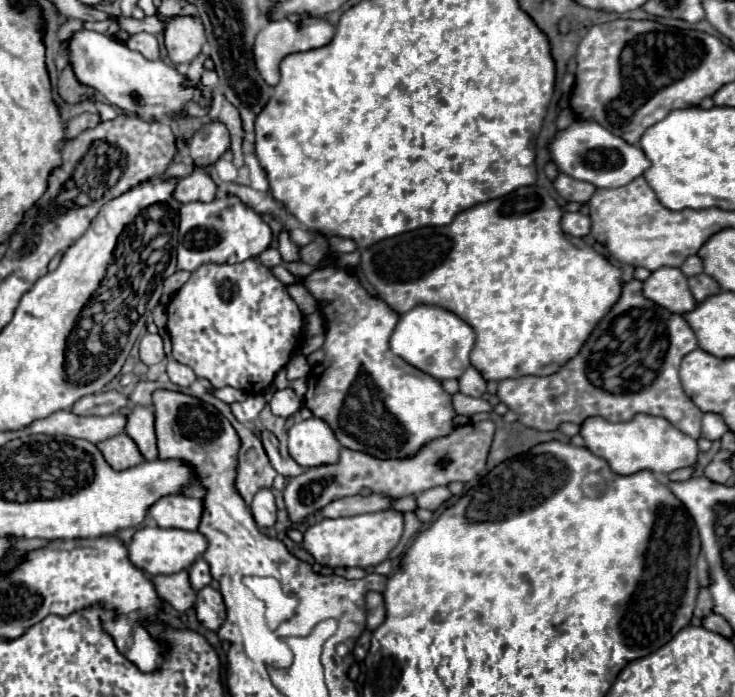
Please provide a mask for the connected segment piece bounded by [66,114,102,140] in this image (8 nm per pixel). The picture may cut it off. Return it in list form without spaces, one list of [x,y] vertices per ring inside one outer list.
[[[80,114],[80,116],[76,116],[76,118],[72,118],[72,120],[68,120],[68,126],[66,126],[66,138],[76,138],[78,134],[82,134],[84,130],[90,130],[90,128],[94,128],[94,126],[98,126],[102,120],[100,120],[100,116],[98,114]]]

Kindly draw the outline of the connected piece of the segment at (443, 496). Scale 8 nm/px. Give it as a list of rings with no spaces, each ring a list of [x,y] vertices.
[[[442,486],[442,488],[430,488],[426,492],[422,492],[416,500],[418,500],[418,506],[420,508],[426,508],[426,510],[438,510],[446,500],[452,498],[452,492],[448,490],[448,486]]]

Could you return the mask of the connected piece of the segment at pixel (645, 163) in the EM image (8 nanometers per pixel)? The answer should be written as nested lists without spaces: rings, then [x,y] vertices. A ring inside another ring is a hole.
[[[576,120],[572,122],[564,132],[556,132],[552,144],[550,144],[550,154],[556,166],[576,178],[594,184],[596,188],[620,188],[642,176],[646,168],[650,168],[650,160],[646,160],[644,152],[640,146],[632,146],[624,142],[620,136],[614,136],[610,130],[602,128],[596,122],[586,122],[586,120]]]

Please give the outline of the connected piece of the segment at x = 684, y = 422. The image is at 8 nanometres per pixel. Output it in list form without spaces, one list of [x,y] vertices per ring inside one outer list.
[[[632,280],[624,284],[620,300],[594,328],[576,358],[546,378],[502,380],[498,398],[518,414],[524,426],[540,432],[556,430],[564,422],[582,424],[592,416],[628,422],[636,414],[650,414],[666,418],[680,432],[698,440],[704,412],[686,396],[678,378],[682,358],[696,348],[698,340],[686,320],[648,300],[642,294],[642,282]]]

